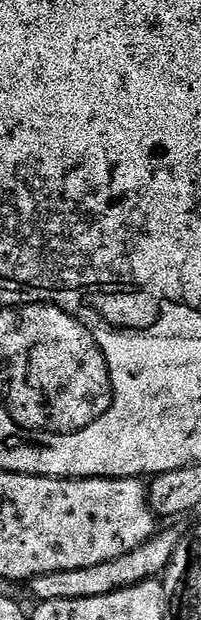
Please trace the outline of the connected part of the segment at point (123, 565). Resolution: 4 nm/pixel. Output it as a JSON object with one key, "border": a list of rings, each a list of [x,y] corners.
{"border":[[[166,529],[155,532],[149,541],[145,541],[140,547],[136,547],[136,551],[120,555],[116,559],[112,559],[108,563],[100,563],[96,567],[80,567],[76,571],[52,571],[45,573],[39,577],[34,577],[28,582],[28,593],[35,602],[55,601],[56,599],[96,599],[100,595],[112,595],[112,591],[120,591],[128,587],[136,587],[145,581],[152,581],[161,578],[165,574],[170,560],[174,558],[180,544],[180,536],[174,529]]]}

